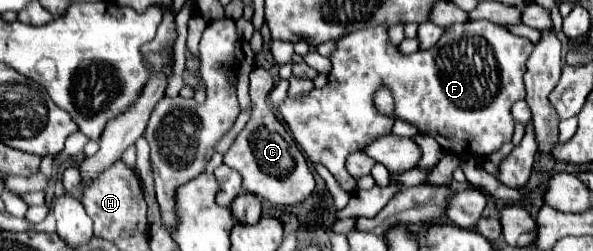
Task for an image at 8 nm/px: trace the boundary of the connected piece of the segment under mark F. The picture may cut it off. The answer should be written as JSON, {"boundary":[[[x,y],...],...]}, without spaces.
{"boundary":[[[465,21],[445,29],[443,39],[439,39],[435,47],[405,55],[403,51],[399,51],[397,45],[389,41],[387,25],[373,25],[363,31],[343,35],[343,39],[339,37],[335,51],[331,53],[333,69],[329,73],[327,85],[323,89],[313,89],[305,95],[285,97],[285,101],[279,105],[279,113],[305,155],[313,163],[319,161],[327,165],[335,179],[339,179],[341,187],[347,191],[355,189],[355,179],[345,169],[347,155],[363,149],[377,137],[390,133],[393,127],[393,121],[385,115],[379,115],[373,107],[373,93],[383,85],[393,91],[395,113],[415,125],[421,133],[435,137],[445,151],[485,157],[512,139],[515,122],[509,109],[515,101],[525,99],[523,76],[531,47],[533,43],[529,39],[511,35],[505,27],[491,21]]]}

